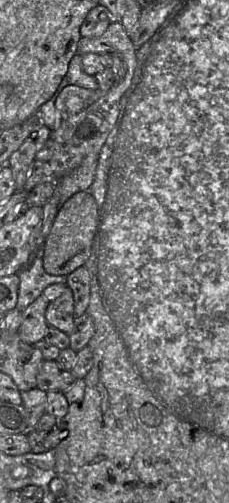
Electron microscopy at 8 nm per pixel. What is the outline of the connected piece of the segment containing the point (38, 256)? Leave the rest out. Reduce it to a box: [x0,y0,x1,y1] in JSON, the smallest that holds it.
[16,248,67,312]

